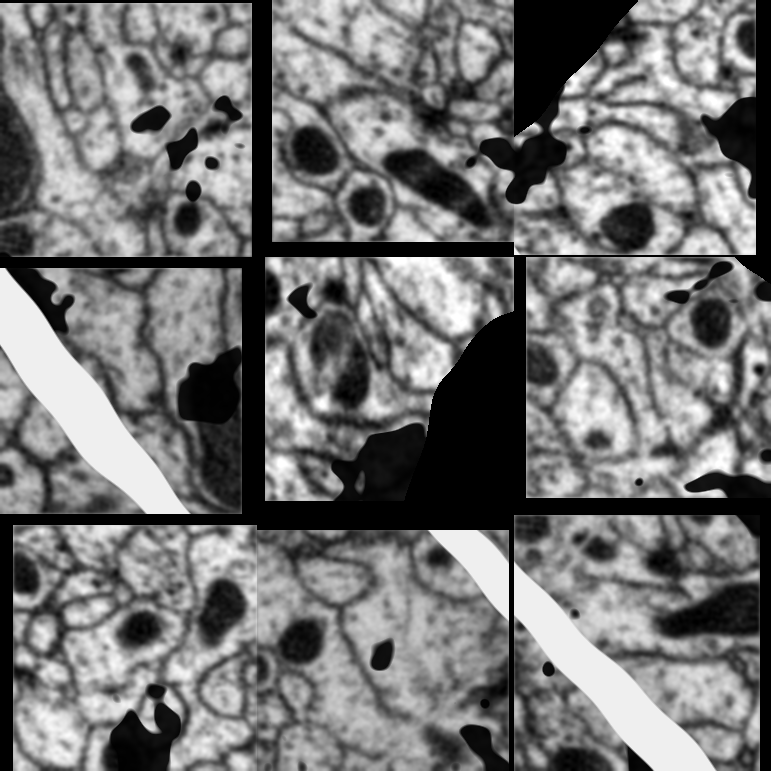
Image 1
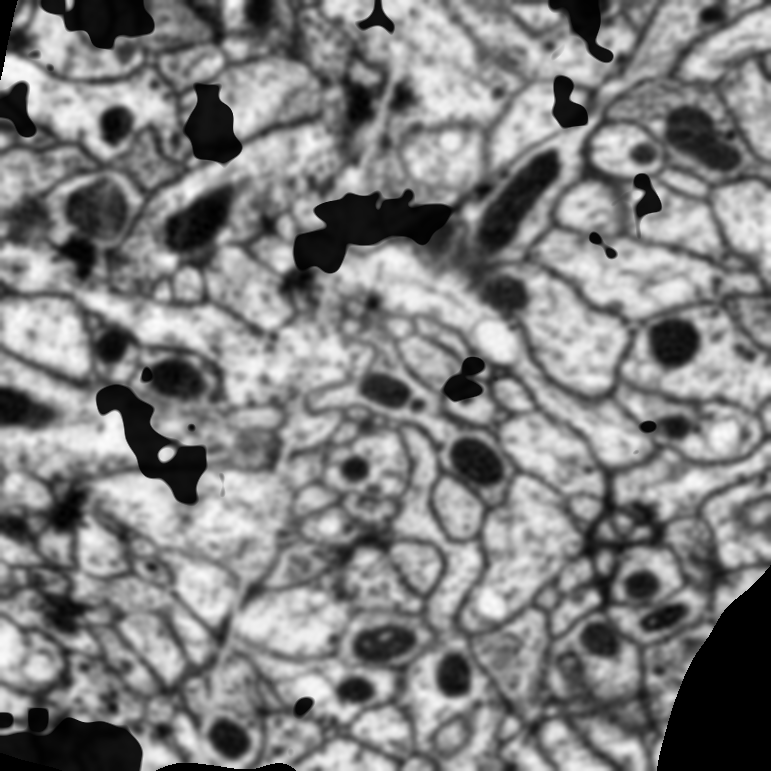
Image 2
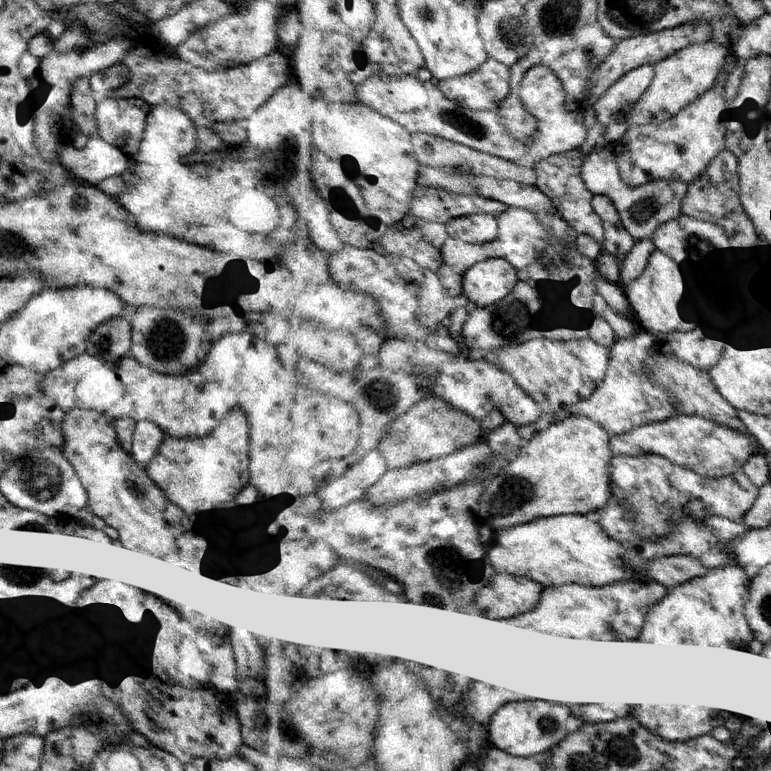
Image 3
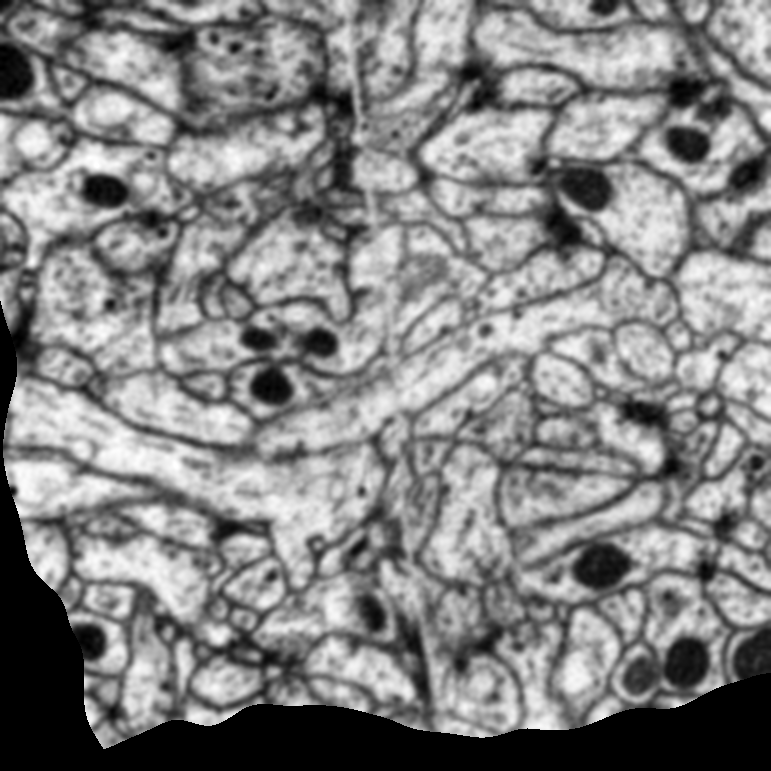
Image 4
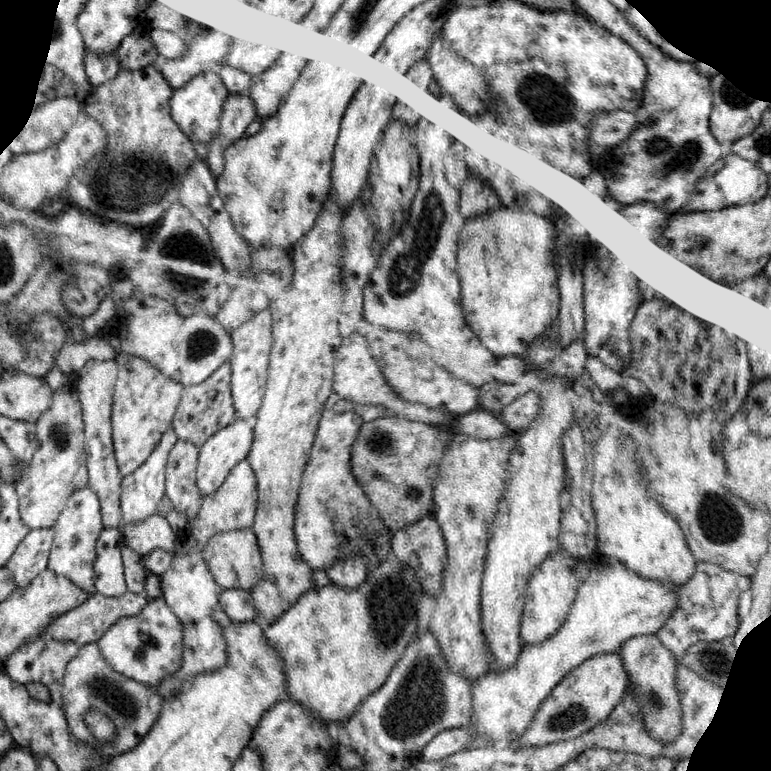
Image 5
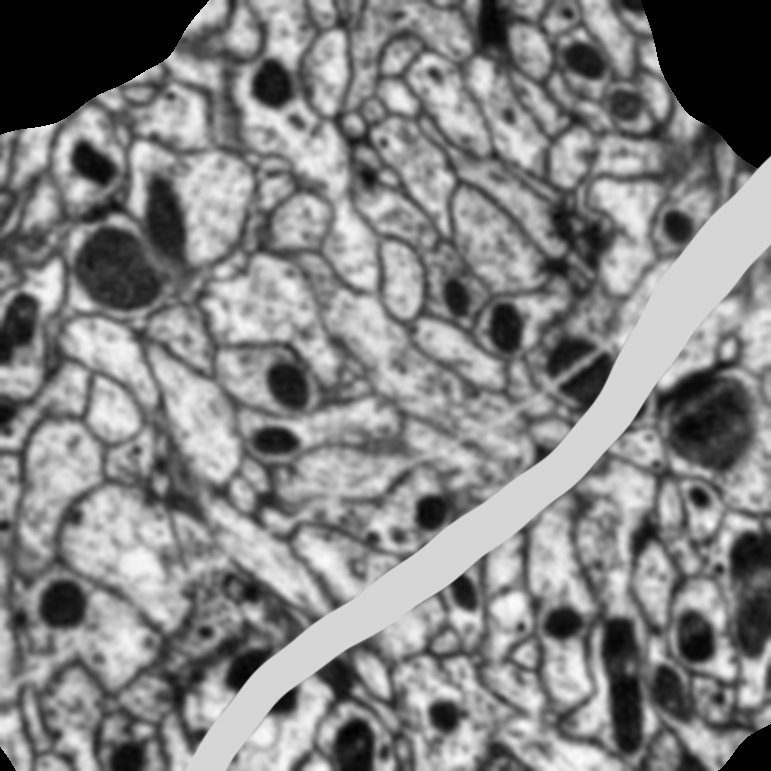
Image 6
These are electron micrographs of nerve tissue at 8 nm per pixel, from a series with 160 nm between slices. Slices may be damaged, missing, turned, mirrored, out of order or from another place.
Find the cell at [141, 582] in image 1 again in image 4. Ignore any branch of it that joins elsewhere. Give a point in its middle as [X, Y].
[684, 471]

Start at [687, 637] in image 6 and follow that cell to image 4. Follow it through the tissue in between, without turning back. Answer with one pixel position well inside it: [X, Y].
[172, 572]

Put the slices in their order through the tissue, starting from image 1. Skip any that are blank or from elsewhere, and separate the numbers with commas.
1, 2, 3, 4, 5, 6

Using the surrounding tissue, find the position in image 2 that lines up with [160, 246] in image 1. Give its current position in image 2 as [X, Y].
[277, 262]

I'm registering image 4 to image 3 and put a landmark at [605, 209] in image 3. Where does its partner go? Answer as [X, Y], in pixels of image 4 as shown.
[721, 462]

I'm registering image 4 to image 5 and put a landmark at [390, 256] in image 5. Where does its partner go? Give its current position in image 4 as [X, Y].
[320, 365]

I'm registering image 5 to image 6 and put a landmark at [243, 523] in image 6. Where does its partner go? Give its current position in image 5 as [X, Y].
[538, 403]

